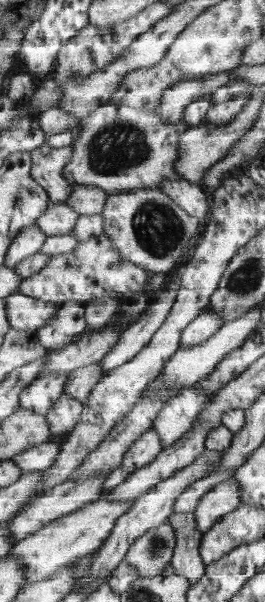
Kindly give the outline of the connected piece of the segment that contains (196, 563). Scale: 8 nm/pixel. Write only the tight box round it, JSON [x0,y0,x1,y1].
[169,512,207,585]

